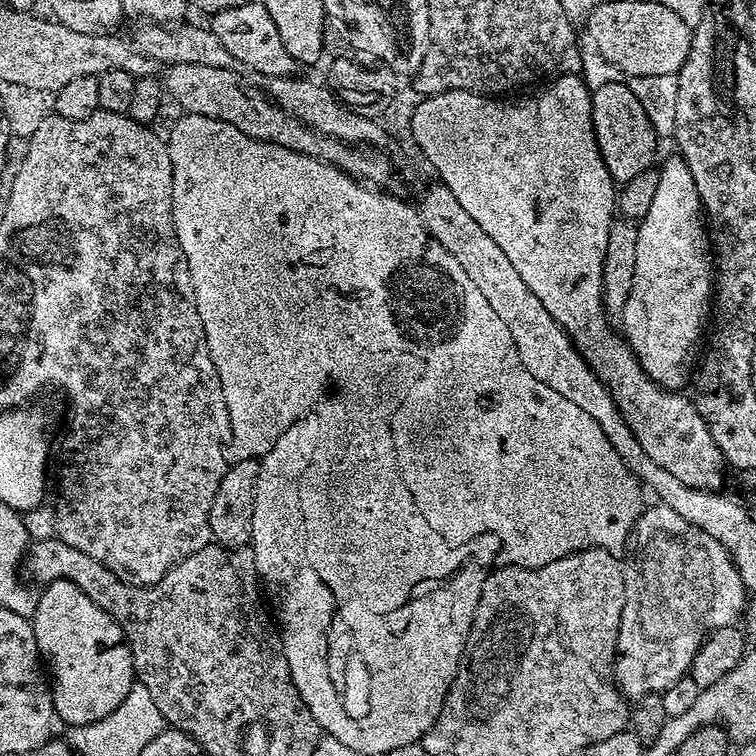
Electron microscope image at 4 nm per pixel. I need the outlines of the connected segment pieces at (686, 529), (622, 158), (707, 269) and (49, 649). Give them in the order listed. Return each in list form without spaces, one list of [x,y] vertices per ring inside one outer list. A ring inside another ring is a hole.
[[[657,503],[655,507],[656,508],[645,507],[643,511],[641,511],[640,517],[636,520],[634,543],[627,549],[626,563],[623,565],[624,605],[622,606],[622,618],[620,619],[620,633],[618,634],[618,642],[616,643],[617,653],[614,661],[614,679],[617,688],[628,698],[639,698],[652,693],[663,694],[670,686],[674,686],[674,682],[678,682],[678,678],[689,675],[694,654],[698,651],[700,645],[703,644],[705,636],[717,628],[733,627],[742,616],[742,604],[740,608],[740,599],[746,596],[744,583],[738,574],[738,570],[734,566],[731,554],[729,554],[717,540],[710,538],[710,534],[698,530],[698,526],[686,522],[686,518],[682,518],[682,514],[674,514],[674,510],[670,510],[665,504]]]
[[[611,81],[592,92],[592,121],[602,162],[606,162],[606,170],[617,185],[623,186],[630,178],[638,178],[638,174],[653,167],[658,137],[627,83]]]
[[[687,159],[668,160],[664,165],[659,165],[658,171],[658,191],[654,194],[654,202],[650,202],[650,210],[646,210],[646,214],[638,222],[636,233],[638,234],[638,254],[634,258],[634,286],[630,286],[630,298],[626,298],[626,306],[624,307],[624,315],[622,323],[624,323],[624,336],[627,347],[631,348],[636,360],[642,366],[642,370],[651,378],[653,383],[660,385],[661,388],[669,390],[680,390],[684,383],[691,381],[694,376],[694,369],[698,364],[698,353],[702,348],[704,336],[704,319],[709,319],[710,305],[714,300],[714,260],[710,255],[710,236],[706,231],[706,220],[702,215],[702,205],[700,195],[698,194],[698,186],[694,186],[694,178],[688,169]]]
[[[68,580],[45,584],[41,592],[44,593],[36,596],[36,609],[30,619],[36,645],[50,673],[50,691],[55,715],[59,719],[61,716],[68,726],[79,726],[93,724],[106,718],[106,714],[114,714],[114,710],[122,706],[122,698],[130,694],[134,683],[132,652],[124,641],[124,631],[116,625],[114,618],[110,618],[110,614],[106,614],[106,610],[94,606],[94,602],[90,602],[90,598]]]

